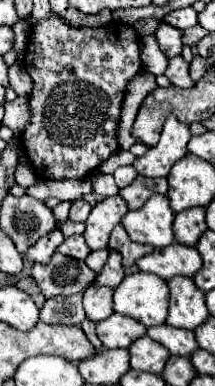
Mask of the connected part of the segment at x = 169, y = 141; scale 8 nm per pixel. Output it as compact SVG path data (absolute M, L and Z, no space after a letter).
M167 118L159 144L149 148L147 154L135 158L133 166L141 176L167 176L171 166L187 154L189 138L191 132L187 124L177 122L177 118Z

